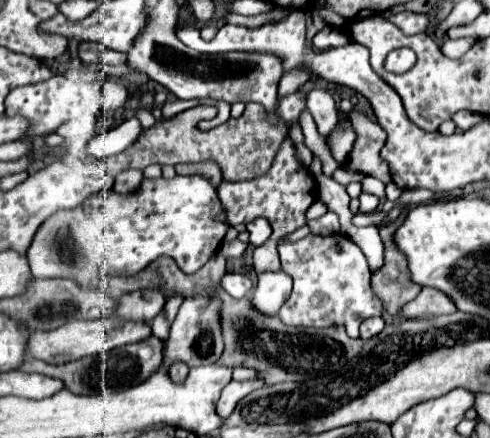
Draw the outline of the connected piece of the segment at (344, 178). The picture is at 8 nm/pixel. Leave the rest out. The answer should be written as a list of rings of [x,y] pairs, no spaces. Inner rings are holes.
[[[340,165],[340,167],[338,167],[338,171],[336,171],[332,177],[334,177],[338,183],[348,185],[348,183],[352,183],[352,181],[362,181],[362,177],[364,177],[364,175],[356,173],[356,171],[350,171],[346,165]]]

